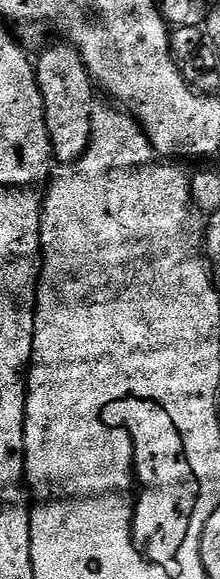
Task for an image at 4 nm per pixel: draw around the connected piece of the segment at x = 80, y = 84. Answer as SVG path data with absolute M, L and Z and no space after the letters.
M55 41L40 56L35 56L34 66L36 69L36 80L38 89L44 102L44 113L46 115L46 133L50 137L50 145L55 162L60 165L67 165L76 159L84 156L84 151L90 141L92 132L92 112L97 106L98 96L97 88L94 86L92 79L88 76L88 70L84 68L84 62L75 47L64 41Z

